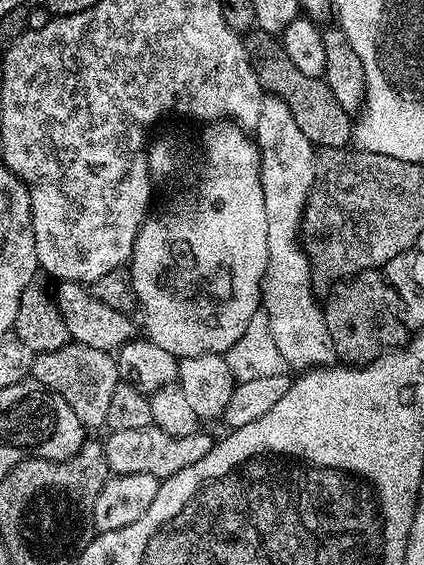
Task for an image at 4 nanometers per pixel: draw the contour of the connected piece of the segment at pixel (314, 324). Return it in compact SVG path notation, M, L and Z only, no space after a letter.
M268 93L262 101L259 119L254 130L254 140L260 153L260 178L262 179L263 199L265 200L266 233L267 233L267 263L260 284L261 304L266 311L269 330L274 343L278 346L287 366L296 367L298 371L311 368L323 368L335 364L338 359L334 339L330 329L326 327L323 308L316 301L312 291L314 286L311 276L311 265L307 252L304 250L300 224L303 221L305 203L308 201L309 191L316 178L316 149L312 141L302 134L297 123L295 110L288 105L278 93Z

